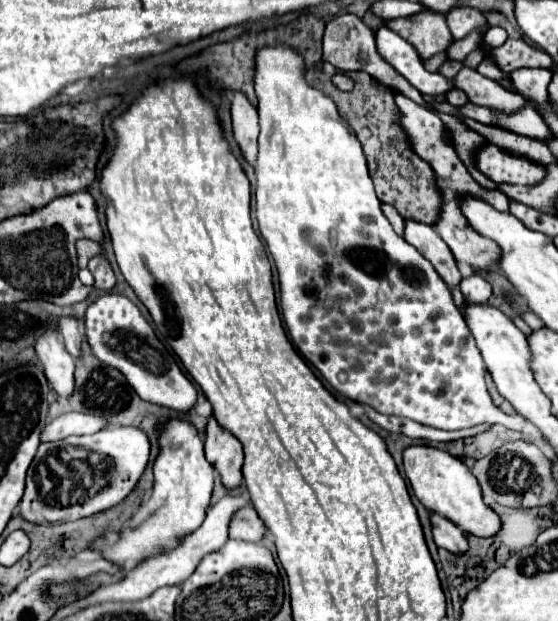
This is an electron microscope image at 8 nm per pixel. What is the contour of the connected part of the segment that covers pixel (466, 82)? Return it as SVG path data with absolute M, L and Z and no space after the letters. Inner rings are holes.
M463 68L453 78L453 84L467 94L469 102L479 104L479 106L499 108L499 110L505 110L505 112L513 112L513 110L525 106L525 100L519 94L507 92L497 82L481 76L473 68Z

